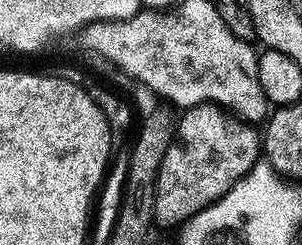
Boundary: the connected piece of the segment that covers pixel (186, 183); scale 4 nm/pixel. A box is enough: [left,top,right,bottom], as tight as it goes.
[157,103,260,212]

